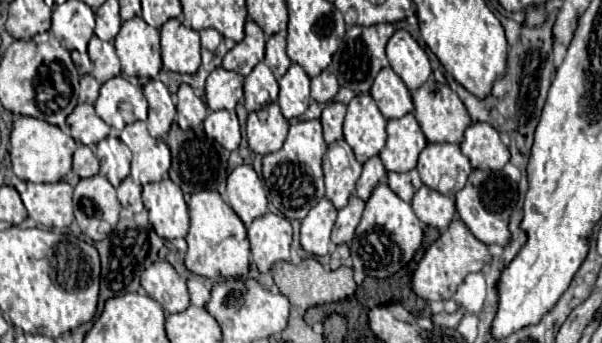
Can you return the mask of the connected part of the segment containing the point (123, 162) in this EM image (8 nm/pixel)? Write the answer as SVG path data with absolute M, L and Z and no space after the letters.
M107 136L97 144L97 158L101 162L101 174L117 188L121 180L129 176L129 164L131 164L131 152L121 144L117 136Z

